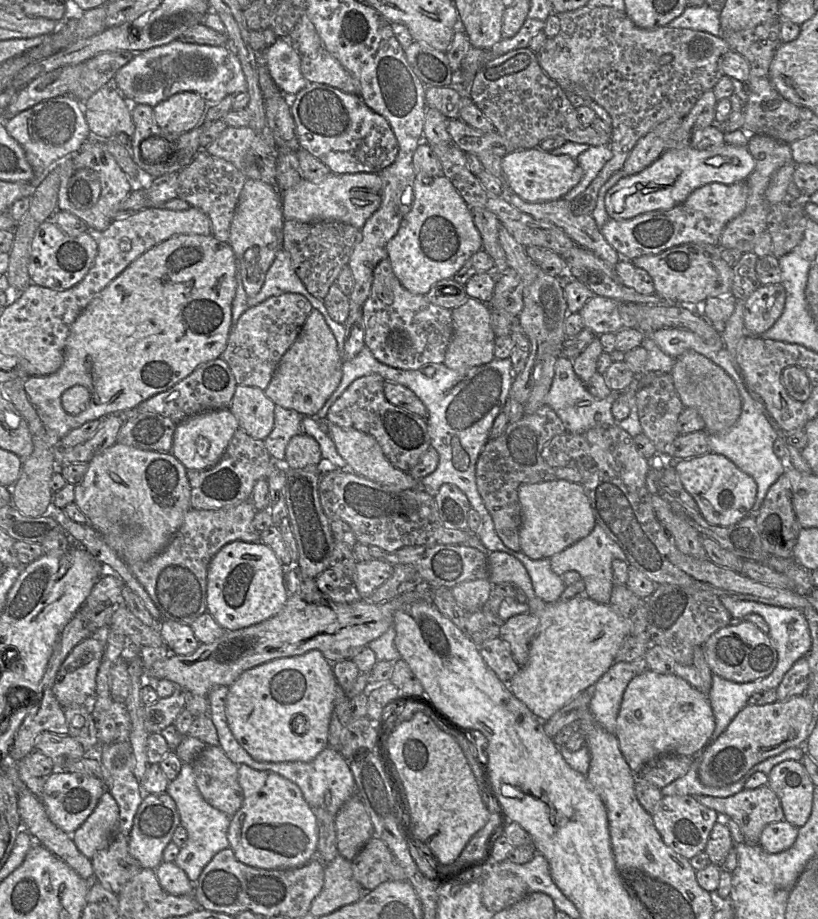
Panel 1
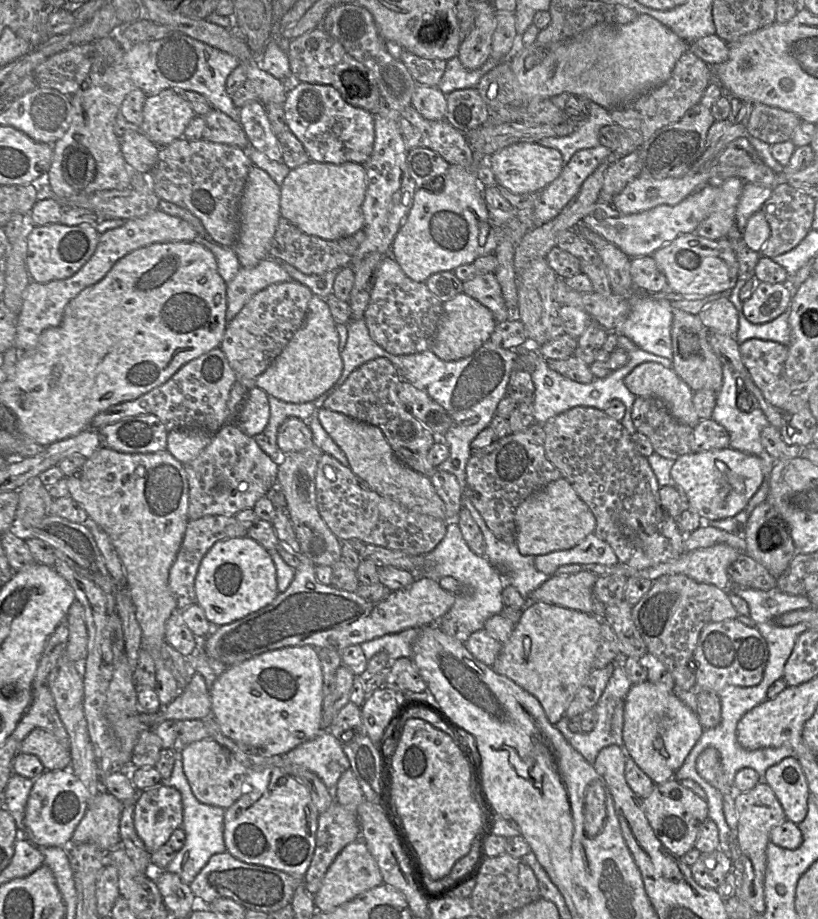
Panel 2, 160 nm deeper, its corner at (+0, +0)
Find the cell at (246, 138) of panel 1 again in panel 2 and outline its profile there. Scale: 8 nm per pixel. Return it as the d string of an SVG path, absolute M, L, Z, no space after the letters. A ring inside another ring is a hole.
M212 108L203 117L205 119L204 140L233 145L241 149L250 145L239 121L233 120L230 116L215 108Z

